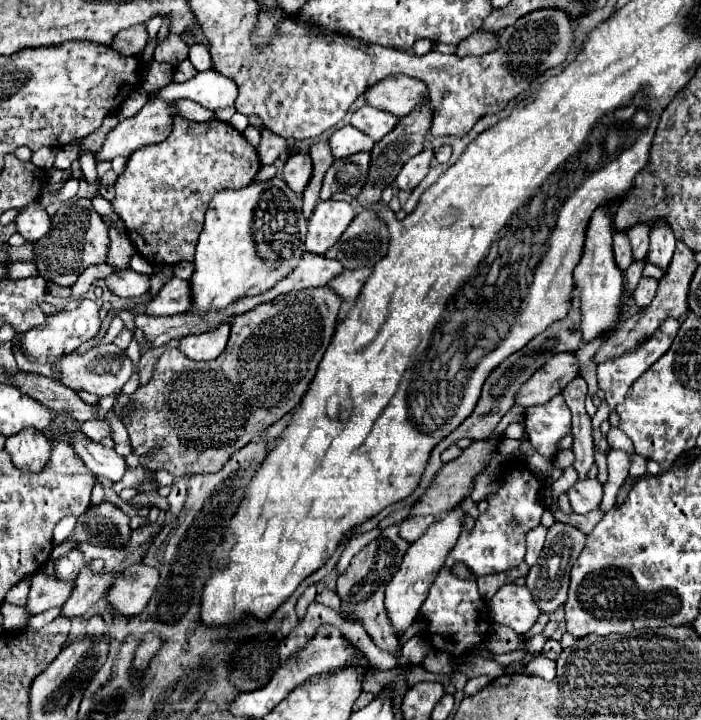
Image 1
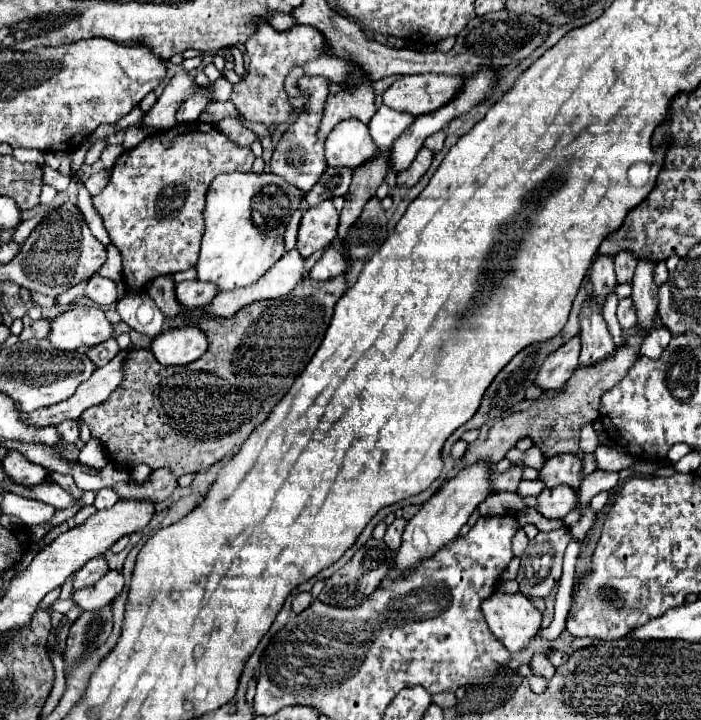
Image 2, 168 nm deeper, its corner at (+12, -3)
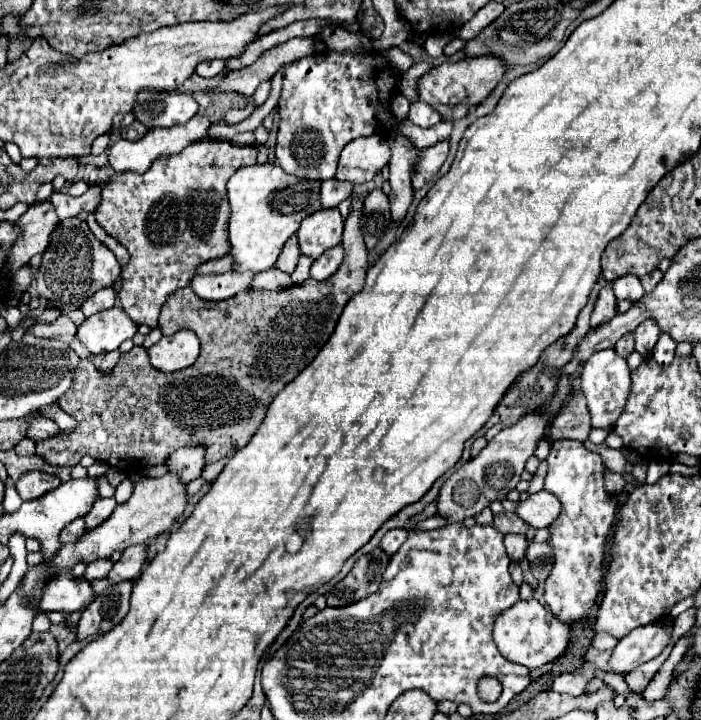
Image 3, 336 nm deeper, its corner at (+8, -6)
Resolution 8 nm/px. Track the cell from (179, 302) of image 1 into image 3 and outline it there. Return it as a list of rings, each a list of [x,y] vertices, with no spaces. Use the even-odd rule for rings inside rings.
[[[208,274],[208,276],[194,276],[190,282],[190,288],[196,290],[196,294],[202,300],[228,300],[234,294],[248,288],[248,282],[252,280],[252,274]]]

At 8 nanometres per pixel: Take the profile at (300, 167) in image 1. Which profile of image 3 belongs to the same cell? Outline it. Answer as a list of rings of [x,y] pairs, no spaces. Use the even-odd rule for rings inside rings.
[[[322,52],[312,54],[308,58],[296,60],[292,66],[286,68],[284,74],[284,88],[278,100],[278,114],[280,114],[280,130],[278,130],[278,144],[276,144],[276,164],[296,178],[310,178],[324,182],[334,178],[336,162],[340,156],[342,146],[358,136],[368,134],[386,134],[380,122],[374,118],[380,106],[386,106],[392,98],[396,72],[388,64],[386,58],[380,54],[350,54],[350,52]]]

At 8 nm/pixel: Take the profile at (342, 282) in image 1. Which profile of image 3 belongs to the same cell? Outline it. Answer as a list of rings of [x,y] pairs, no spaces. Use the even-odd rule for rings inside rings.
[[[334,246],[334,248],[326,250],[320,258],[314,260],[312,270],[310,270],[310,276],[312,276],[314,280],[320,280],[320,282],[326,280],[326,278],[330,278],[330,276],[340,268],[342,258],[344,258],[342,246]]]

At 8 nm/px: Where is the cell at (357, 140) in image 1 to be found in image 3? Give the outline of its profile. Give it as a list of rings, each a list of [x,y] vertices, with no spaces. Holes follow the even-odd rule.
[[[360,136],[348,142],[338,160],[336,178],[352,184],[372,180],[390,160],[390,148],[384,136]]]

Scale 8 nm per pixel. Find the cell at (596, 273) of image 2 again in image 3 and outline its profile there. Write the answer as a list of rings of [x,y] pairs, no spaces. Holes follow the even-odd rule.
[[[606,282],[598,294],[594,312],[592,312],[592,326],[600,326],[616,316],[616,296],[612,290],[612,282]]]

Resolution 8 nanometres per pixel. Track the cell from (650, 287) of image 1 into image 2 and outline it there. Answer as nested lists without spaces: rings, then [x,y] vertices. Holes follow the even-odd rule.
[[[630,297],[618,303],[618,323],[624,331],[636,327],[636,311],[634,311],[634,303]]]

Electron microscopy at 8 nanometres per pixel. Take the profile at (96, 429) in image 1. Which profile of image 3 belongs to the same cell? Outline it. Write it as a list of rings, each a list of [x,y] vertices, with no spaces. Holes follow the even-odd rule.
[[[40,418],[40,422],[34,422],[32,430],[28,432],[28,436],[34,438],[36,442],[40,442],[40,440],[48,440],[48,438],[54,438],[54,436],[58,436],[58,434],[60,434],[58,424],[56,424],[54,420],[44,420],[44,418]]]

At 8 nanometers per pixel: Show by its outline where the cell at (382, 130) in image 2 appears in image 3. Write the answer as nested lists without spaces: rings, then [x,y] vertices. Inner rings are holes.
[[[412,102],[410,110],[408,110],[408,120],[414,126],[430,128],[430,126],[438,124],[442,118],[440,118],[440,114],[436,114],[436,110],[432,110],[430,106],[424,106],[424,102]]]

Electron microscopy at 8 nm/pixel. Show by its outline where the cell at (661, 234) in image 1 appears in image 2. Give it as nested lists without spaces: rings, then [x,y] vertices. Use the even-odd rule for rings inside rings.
[[[640,259],[634,281],[632,281],[632,301],[638,315],[638,327],[650,331],[654,327],[656,309],[658,309],[658,285],[652,279],[654,261]]]

